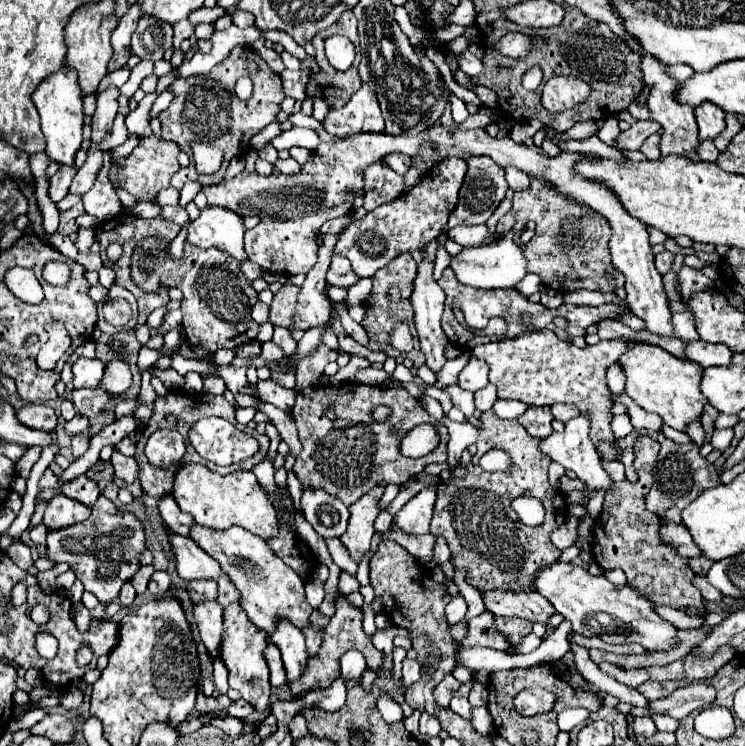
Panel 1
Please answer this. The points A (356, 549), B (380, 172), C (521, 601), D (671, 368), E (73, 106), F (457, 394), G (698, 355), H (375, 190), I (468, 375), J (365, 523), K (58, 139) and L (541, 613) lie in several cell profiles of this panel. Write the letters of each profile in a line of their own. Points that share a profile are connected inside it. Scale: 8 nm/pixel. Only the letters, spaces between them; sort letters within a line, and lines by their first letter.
A J
B H
C L
D
E K
F
G
I

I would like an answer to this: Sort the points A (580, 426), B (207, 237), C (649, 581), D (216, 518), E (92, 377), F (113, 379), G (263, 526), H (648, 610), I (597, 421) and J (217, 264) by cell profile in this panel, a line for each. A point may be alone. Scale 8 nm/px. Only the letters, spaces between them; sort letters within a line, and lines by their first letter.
A
B
C
D G
E
F
H
I
J

